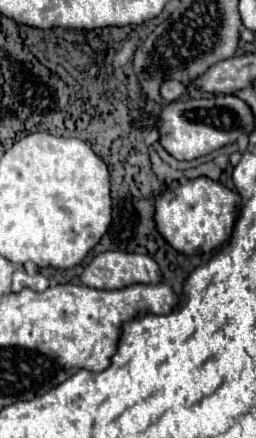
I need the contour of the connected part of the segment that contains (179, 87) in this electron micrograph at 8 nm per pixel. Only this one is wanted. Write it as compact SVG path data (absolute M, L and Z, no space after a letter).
M166 79L166 81L162 81L162 85L160 85L160 95L162 95L166 101L178 99L184 91L186 91L186 87L184 87L180 81L174 81L174 79Z

